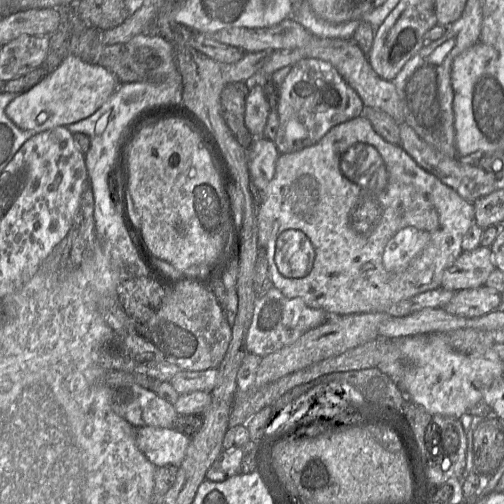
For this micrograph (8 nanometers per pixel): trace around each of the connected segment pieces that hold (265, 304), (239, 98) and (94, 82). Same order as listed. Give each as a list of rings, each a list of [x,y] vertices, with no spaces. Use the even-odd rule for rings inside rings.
[[[272,287],[255,304],[252,322],[245,337],[245,352],[264,357],[294,343],[307,331],[325,323],[329,317],[326,311],[308,306],[301,298],[286,297]]]
[[[244,82],[229,83],[220,96],[221,114],[237,142],[244,148],[250,148],[255,139],[245,125],[245,103],[249,91]]]
[[[67,55],[50,75],[29,91],[16,96],[7,105],[5,113],[17,127],[30,132],[67,127],[94,114],[119,86],[116,76],[105,68]]]

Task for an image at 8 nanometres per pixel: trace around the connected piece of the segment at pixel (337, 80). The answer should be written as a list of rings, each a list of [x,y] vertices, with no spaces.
[[[303,58],[295,63],[280,85],[279,127],[273,141],[280,154],[300,151],[318,143],[334,126],[362,116],[364,103],[329,62]]]

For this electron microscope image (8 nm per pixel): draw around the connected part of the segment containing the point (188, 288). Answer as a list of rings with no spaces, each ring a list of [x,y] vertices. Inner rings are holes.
[[[182,279],[175,283],[171,288],[166,289],[166,293],[162,299],[162,302],[155,311],[154,315],[146,323],[136,323],[136,327],[138,332],[143,337],[151,341],[164,354],[164,357],[168,362],[177,365],[181,370],[203,371],[211,368],[218,368],[224,360],[231,342],[231,327],[228,324],[225,313],[214,293],[206,286],[188,279]]]

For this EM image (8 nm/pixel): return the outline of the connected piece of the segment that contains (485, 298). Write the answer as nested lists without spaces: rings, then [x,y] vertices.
[[[485,286],[456,291],[442,308],[456,316],[477,318],[498,309],[501,294]]]

